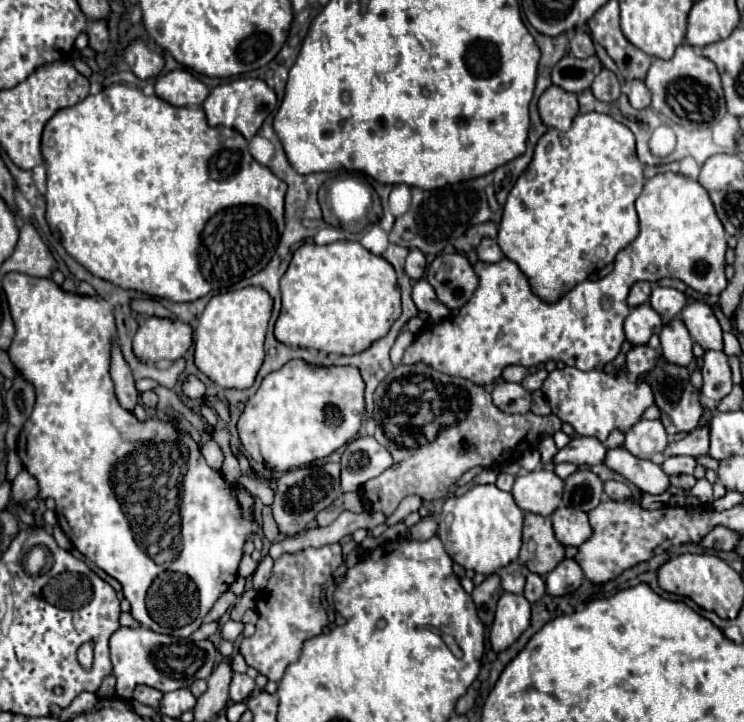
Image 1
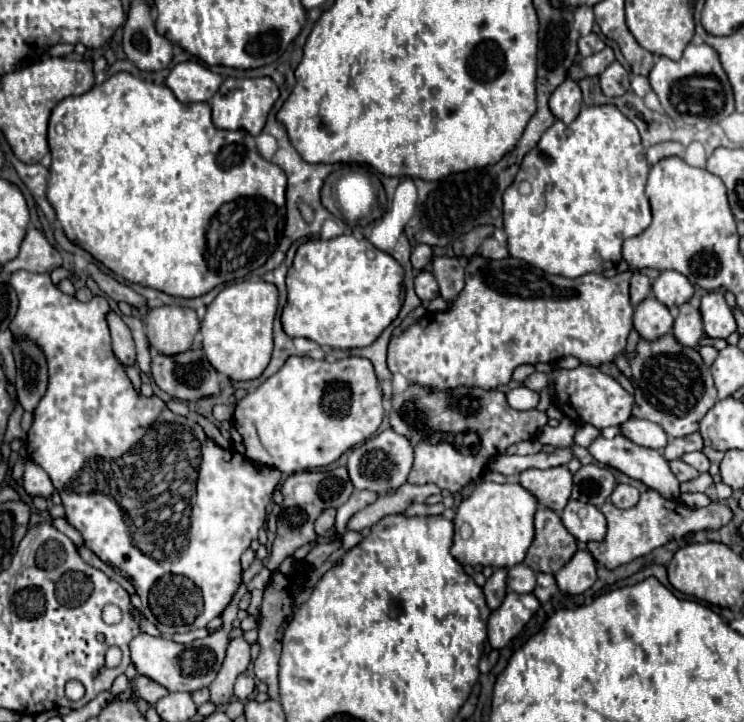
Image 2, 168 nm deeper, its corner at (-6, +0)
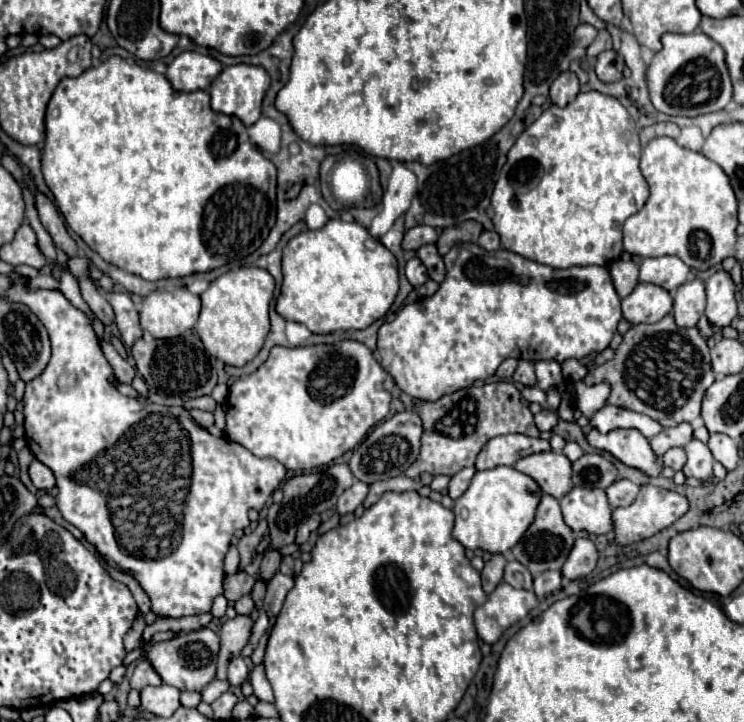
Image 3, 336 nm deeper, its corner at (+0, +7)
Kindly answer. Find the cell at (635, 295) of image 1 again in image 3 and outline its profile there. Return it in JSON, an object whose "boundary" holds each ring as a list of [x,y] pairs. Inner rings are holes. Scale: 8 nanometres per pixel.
{"boundary":[[[614,261],[608,265],[618,297],[628,297],[638,283],[638,265],[634,261]]]}

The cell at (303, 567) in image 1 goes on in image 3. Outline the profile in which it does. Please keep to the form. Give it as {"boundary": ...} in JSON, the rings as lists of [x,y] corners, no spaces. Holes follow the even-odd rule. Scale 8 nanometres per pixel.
{"boundary":[[[258,665],[252,669],[250,673],[250,683],[254,687],[254,695],[258,697],[258,701],[266,701],[266,703],[274,703],[274,695],[272,695],[272,687],[264,675],[264,667]]]}

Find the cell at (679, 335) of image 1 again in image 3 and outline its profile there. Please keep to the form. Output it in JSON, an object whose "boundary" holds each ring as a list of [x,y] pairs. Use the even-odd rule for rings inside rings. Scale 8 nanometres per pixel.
{"boundary":[[[694,277],[680,285],[674,293],[674,319],[678,327],[694,327],[704,313],[706,307],[706,293],[704,281]]]}

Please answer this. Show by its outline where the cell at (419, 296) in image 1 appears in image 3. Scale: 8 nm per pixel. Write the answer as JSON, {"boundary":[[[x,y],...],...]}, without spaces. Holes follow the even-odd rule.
{"boundary":[[[412,257],[412,259],[406,263],[406,277],[408,277],[408,281],[410,281],[414,287],[420,287],[420,285],[426,283],[428,271],[426,271],[424,263],[422,263],[418,257]]]}

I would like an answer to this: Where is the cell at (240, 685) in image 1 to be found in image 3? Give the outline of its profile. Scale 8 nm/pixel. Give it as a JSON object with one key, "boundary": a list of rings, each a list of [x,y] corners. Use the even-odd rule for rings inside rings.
{"boundary":[[[242,657],[232,659],[228,665],[228,681],[232,687],[240,687],[250,675],[250,667],[246,665],[246,661]]]}

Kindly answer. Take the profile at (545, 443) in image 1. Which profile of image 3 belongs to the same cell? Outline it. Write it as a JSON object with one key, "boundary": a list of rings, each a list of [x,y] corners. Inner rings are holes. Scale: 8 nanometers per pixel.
{"boundary":[[[542,409],[540,413],[534,415],[534,421],[536,421],[536,427],[540,431],[552,431],[554,425],[558,423],[558,415],[554,411],[548,411],[548,409]]]}

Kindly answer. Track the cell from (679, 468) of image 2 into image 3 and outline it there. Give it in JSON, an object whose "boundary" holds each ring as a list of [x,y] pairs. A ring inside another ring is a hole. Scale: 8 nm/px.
{"boundary":[[[674,447],[674,449],[670,449],[670,451],[662,457],[662,461],[664,461],[664,465],[672,467],[674,471],[680,471],[680,469],[684,467],[684,463],[686,463],[686,451],[684,451],[682,447]]]}

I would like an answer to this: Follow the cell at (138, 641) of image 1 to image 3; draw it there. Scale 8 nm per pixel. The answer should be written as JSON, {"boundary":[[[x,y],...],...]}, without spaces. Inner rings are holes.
{"boundary":[[[208,627],[190,631],[190,633],[178,633],[176,637],[146,645],[144,653],[152,667],[158,671],[162,681],[166,685],[172,685],[180,691],[202,691],[214,677],[216,677],[216,657],[218,657],[218,635],[210,631]]]}

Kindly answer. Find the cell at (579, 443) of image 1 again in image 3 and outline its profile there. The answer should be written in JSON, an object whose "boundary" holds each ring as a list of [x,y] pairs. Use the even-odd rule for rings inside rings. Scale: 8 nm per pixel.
{"boundary":[[[510,433],[510,435],[498,435],[490,439],[482,451],[476,457],[476,469],[494,469],[498,465],[514,465],[518,459],[532,455],[532,453],[542,453],[548,451],[550,443],[542,437],[528,437],[520,433]]]}

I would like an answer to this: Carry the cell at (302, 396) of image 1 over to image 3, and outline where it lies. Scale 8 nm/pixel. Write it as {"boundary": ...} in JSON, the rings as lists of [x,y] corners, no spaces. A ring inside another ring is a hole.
{"boundary":[[[352,339],[332,345],[274,347],[270,359],[266,359],[254,375],[240,377],[232,383],[224,405],[228,425],[226,433],[230,441],[246,447],[260,459],[278,459],[294,473],[310,471],[336,461],[362,443],[368,429],[388,415],[394,385],[394,377],[376,361],[374,353],[364,343]]]}

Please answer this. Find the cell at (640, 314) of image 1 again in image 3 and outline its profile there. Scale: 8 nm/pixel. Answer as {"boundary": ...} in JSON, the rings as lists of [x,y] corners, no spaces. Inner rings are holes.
{"boundary":[[[638,283],[634,291],[622,299],[622,317],[632,325],[658,323],[672,311],[672,297],[666,289],[652,283]]]}

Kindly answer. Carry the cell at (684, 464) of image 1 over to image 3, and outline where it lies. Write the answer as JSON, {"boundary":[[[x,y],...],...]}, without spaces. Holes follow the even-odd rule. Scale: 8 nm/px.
{"boundary":[[[692,439],[690,443],[686,443],[686,455],[688,461],[684,465],[684,475],[686,477],[696,477],[696,479],[706,479],[712,477],[712,465],[714,465],[714,457],[708,449],[706,443]]]}

